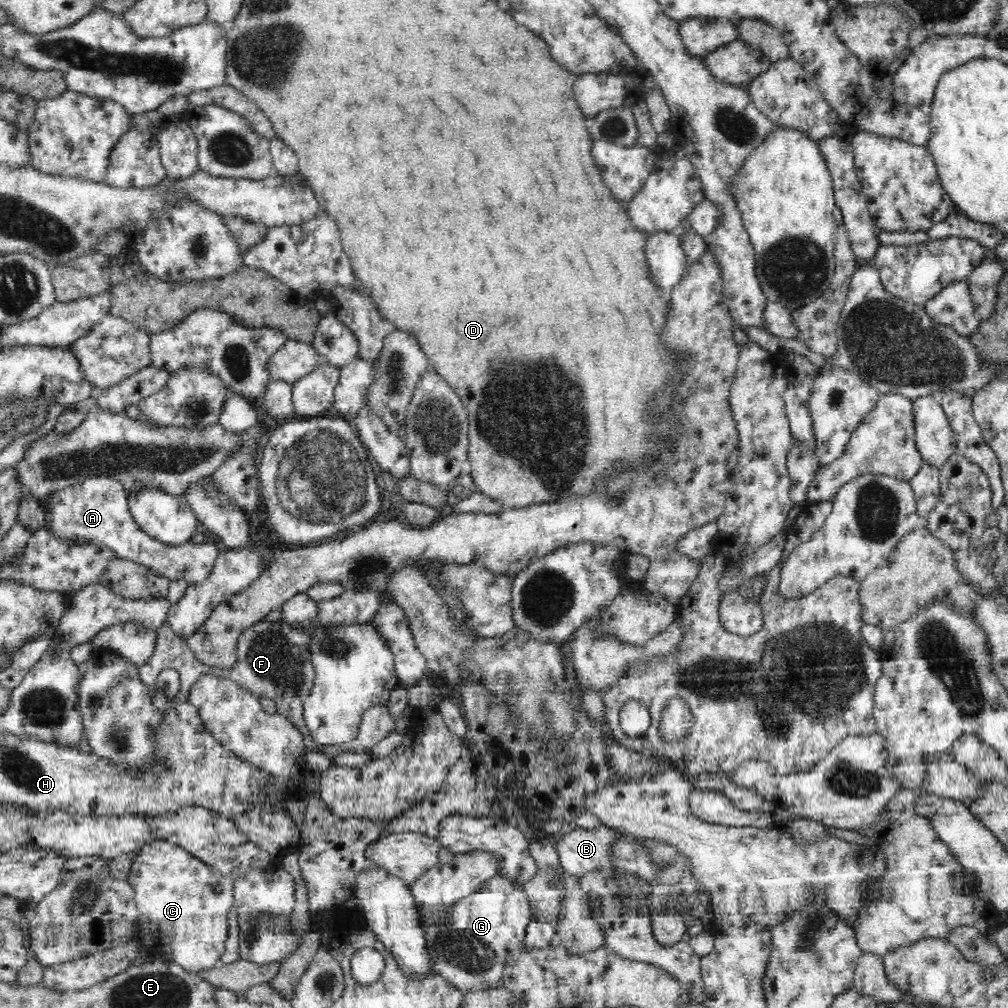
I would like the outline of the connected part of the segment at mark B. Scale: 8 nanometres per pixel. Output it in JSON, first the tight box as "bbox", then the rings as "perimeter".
{"bbox":[555,824,619,877],"perimeter":[[[606,824],[586,829],[577,827],[563,834],[555,842],[556,853],[563,871],[570,876],[582,877],[588,872],[618,873],[610,865],[610,843],[619,839],[619,833]]]}

